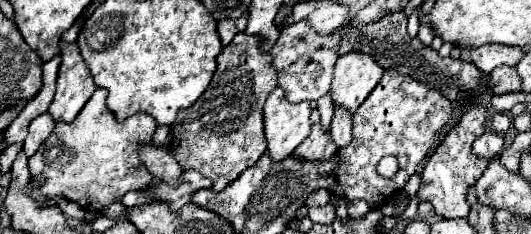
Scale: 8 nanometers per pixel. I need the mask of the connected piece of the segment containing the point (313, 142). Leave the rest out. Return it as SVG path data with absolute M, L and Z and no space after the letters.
M320 123L312 125L312 133L298 145L298 149L294 151L296 157L302 157L302 159L330 159L334 153L336 153L336 145L332 141L332 135L330 131L324 131Z

